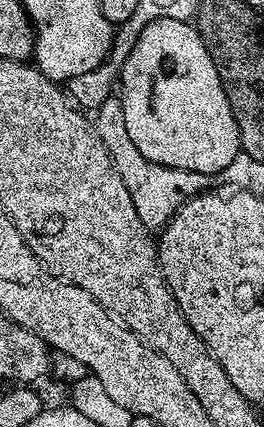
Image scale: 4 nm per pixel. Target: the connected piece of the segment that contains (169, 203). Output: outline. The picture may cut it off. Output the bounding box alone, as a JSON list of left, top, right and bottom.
[93,96,212,231]

